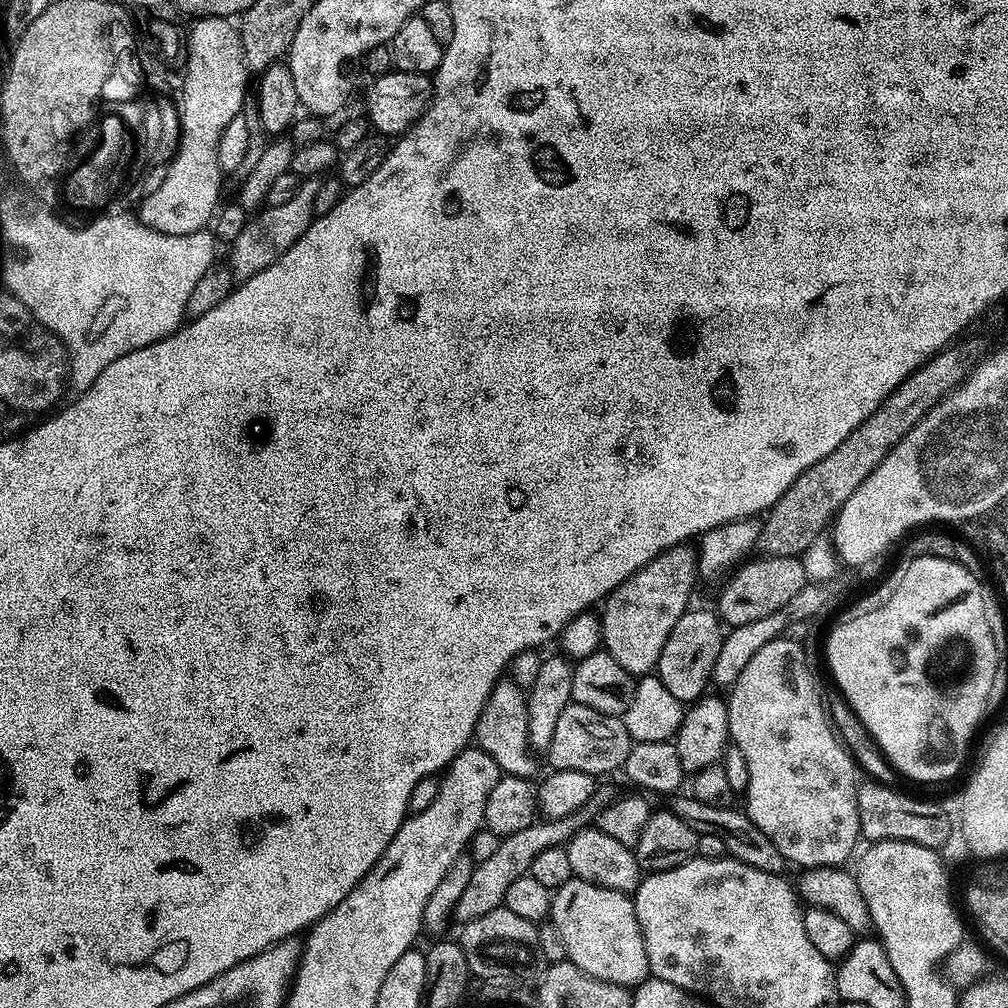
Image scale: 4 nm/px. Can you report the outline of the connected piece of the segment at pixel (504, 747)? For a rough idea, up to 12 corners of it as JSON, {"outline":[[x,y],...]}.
{"outline":[[509,678],[494,686],[475,747],[505,775],[533,779],[528,697]]}

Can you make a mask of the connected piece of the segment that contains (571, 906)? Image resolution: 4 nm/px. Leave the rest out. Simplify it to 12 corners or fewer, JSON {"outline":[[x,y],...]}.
{"outline":[[573,878],[550,922],[567,959],[625,986],[649,979],[629,893]]}

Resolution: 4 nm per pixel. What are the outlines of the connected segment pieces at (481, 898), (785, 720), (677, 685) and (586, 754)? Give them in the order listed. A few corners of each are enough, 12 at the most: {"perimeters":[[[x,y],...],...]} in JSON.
{"perimeters":[[[577,817],[509,831],[473,867],[452,910],[461,925],[501,907],[542,850],[567,845]],[[766,642],[726,696],[742,808],[800,870],[862,840],[858,765],[807,654]],[[689,607],[654,669],[682,702],[709,689],[726,635],[715,611]],[[571,703],[546,756],[600,778],[633,743],[621,717]]]}

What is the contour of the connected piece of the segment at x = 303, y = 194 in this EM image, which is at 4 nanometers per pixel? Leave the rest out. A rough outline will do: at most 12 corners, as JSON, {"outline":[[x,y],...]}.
{"outline":[[318,176],[265,207],[230,245],[241,281],[277,264],[315,217]]}

